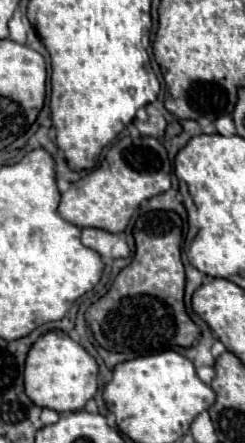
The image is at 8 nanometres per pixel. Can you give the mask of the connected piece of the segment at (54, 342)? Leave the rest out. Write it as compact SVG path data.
M63 331L41 335L27 353L25 363L25 393L37 407L49 407L57 413L79 411L97 393L97 363L95 359Z

